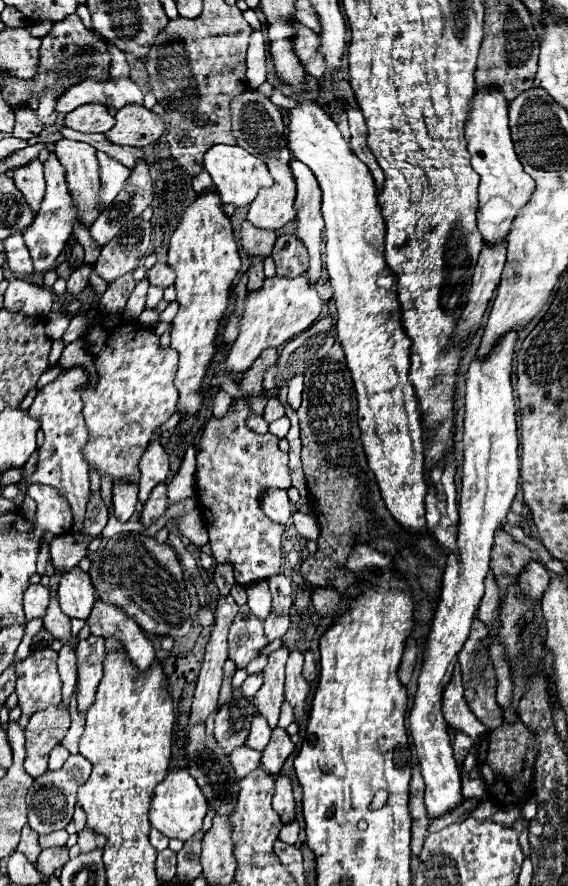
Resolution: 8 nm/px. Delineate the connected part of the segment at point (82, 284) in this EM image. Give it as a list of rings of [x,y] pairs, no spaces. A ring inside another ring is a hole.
[[[80,264],[78,268],[74,268],[72,274],[70,274],[70,278],[68,278],[68,292],[80,294],[86,288],[86,284],[88,284],[90,272],[92,272],[90,264]]]

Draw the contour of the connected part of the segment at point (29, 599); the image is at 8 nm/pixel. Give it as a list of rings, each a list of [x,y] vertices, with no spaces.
[[[40,582],[38,584],[30,584],[24,590],[24,612],[26,612],[26,618],[28,620],[42,618],[46,608],[48,608],[48,600],[50,600],[50,590],[46,586],[42,586]]]

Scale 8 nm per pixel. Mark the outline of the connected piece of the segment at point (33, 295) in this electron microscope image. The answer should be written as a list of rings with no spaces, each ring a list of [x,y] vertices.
[[[10,280],[4,294],[4,308],[10,312],[22,312],[28,316],[46,316],[52,306],[52,292],[40,288],[28,280]]]

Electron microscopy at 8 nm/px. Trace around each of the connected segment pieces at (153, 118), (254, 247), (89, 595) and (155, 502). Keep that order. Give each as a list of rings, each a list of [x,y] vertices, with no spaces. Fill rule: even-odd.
[[[126,106],[118,110],[114,128],[106,134],[106,138],[116,146],[132,146],[146,148],[156,142],[164,132],[164,122],[152,110],[144,106]]]
[[[244,220],[242,226],[240,226],[240,242],[242,242],[242,248],[250,256],[266,258],[272,252],[272,246],[276,242],[276,232],[274,230],[256,228],[254,224]]]
[[[78,566],[60,578],[58,602],[68,618],[88,618],[94,606],[94,588],[90,576]]]
[[[160,482],[160,484],[152,490],[152,494],[150,494],[150,498],[148,498],[148,502],[146,502],[144,510],[142,510],[140,522],[142,522],[144,526],[150,526],[150,524],[154,524],[158,518],[162,518],[162,516],[166,514],[166,510],[168,510],[168,484],[166,484],[166,482]]]

